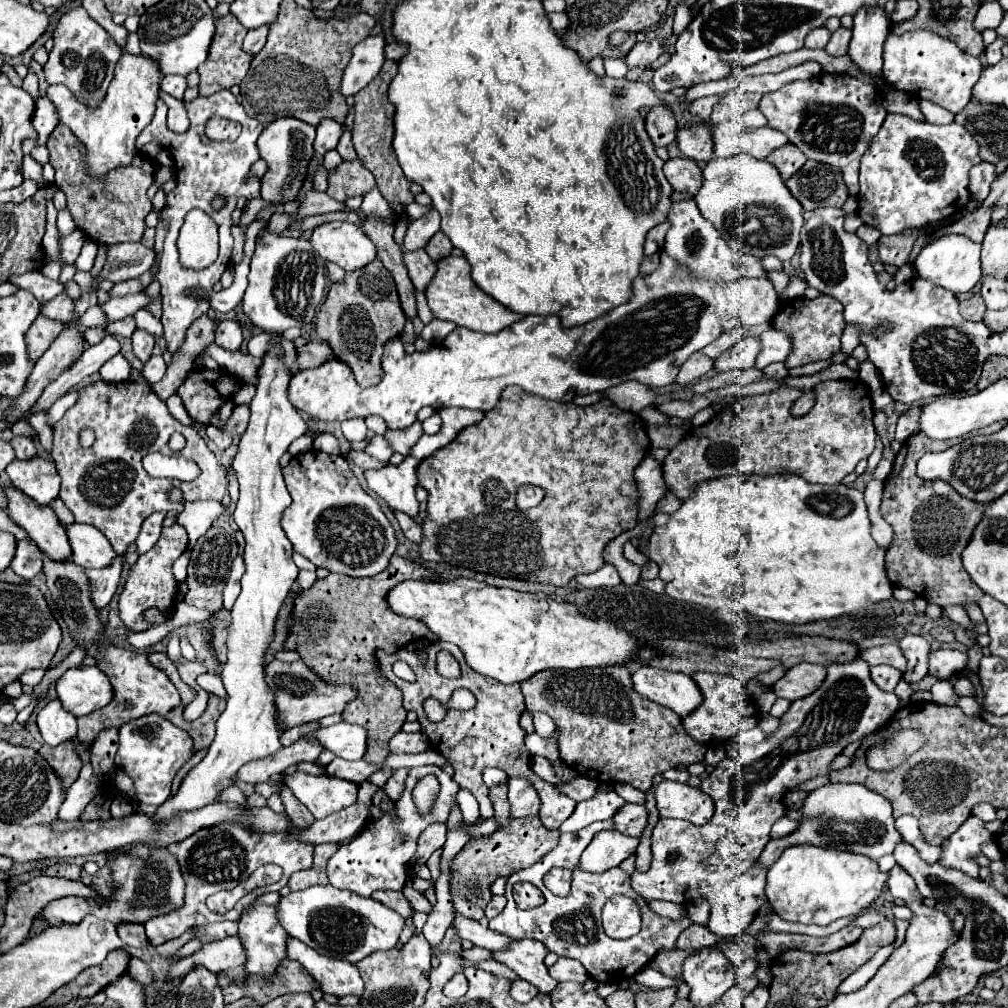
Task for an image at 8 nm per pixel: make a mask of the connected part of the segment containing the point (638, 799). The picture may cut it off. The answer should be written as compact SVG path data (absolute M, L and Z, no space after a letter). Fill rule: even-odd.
M626 783L614 785L614 791L620 793L628 803L640 803L640 805L646 803L646 795L642 791L638 791L638 789L632 789L632 785L626 785Z

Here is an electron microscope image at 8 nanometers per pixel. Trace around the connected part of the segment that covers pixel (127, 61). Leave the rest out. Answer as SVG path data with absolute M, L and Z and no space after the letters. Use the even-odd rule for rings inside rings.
M124 53L114 69L114 79L108 87L108 93L98 107L86 107L64 85L48 87L46 95L56 105L60 123L70 127L72 133L78 137L78 141L86 149L86 155L84 155L86 173L92 179L102 179L108 171L132 163L132 159L138 153L136 139L140 131L150 123L156 111L160 79L162 79L162 73L156 61L144 55L136 57L136 55Z

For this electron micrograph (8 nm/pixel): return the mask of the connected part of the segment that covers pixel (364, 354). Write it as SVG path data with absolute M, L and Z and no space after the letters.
M374 259L368 267L348 273L342 283L330 287L314 323L316 335L332 347L336 359L348 363L356 383L362 387L372 387L380 381L380 357L384 343L402 333L406 317L400 307L396 283L390 271L384 269L380 259Z

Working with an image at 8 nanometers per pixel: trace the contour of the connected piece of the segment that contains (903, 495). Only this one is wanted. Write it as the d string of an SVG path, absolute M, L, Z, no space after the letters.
M922 433L906 439L894 459L894 469L886 479L880 513L894 529L892 543L886 551L888 577L894 585L908 587L940 607L978 601L982 591L976 583L972 583L972 579L968 579L968 573L960 563L960 555L982 517L984 505L964 499L944 481L922 481L916 475L916 463L926 451L934 451L934 441Z

